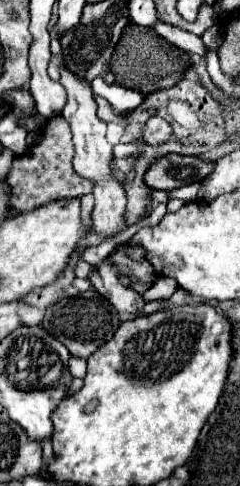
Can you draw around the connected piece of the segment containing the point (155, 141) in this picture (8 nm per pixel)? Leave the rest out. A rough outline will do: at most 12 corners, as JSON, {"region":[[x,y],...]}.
{"region":[[151,117],[143,127],[149,145],[173,137],[171,125],[161,117]]}

